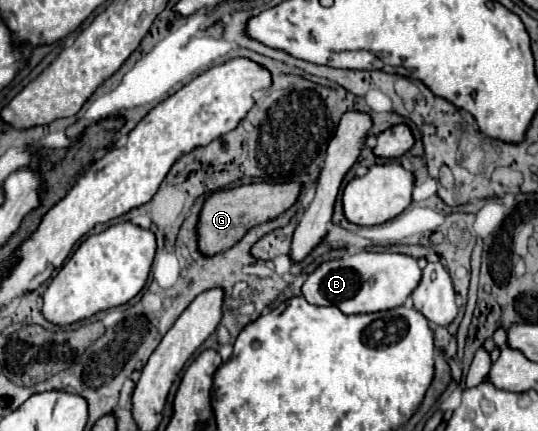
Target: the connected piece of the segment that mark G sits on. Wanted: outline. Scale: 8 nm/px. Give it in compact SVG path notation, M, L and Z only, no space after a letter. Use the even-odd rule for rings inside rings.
M251 183L251 185L239 185L233 189L221 189L211 193L201 207L199 223L197 223L197 247L205 257L223 253L231 249L237 241L243 239L243 235L279 215L283 215L301 193L301 183Z

